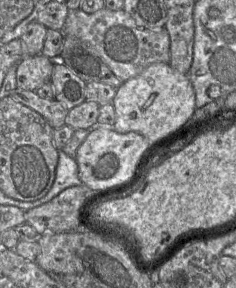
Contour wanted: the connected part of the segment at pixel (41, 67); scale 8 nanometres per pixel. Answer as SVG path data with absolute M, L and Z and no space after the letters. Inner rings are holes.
M43 54L23 58L16 72L17 88L36 91L51 81L54 62Z

